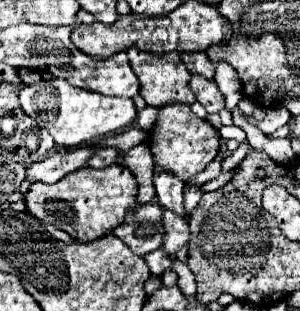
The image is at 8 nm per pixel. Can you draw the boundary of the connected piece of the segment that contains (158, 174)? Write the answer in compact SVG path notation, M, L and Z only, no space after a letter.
M155 168L155 188L157 188L157 198L159 198L159 206L163 208L171 208L173 212L179 212L183 218L187 218L185 208L183 208L183 182L179 178L175 178L173 174L167 174L159 168Z

